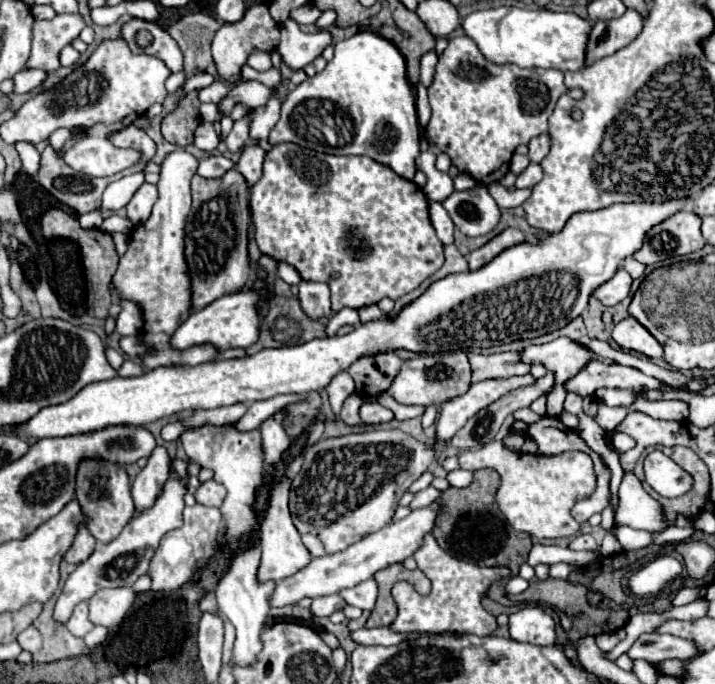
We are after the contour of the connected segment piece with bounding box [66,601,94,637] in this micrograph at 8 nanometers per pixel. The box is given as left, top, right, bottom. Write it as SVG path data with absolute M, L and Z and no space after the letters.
M86 601L76 605L76 609L74 609L70 621L66 623L66 627L76 637L84 637L94 627L94 623L88 619L88 603Z

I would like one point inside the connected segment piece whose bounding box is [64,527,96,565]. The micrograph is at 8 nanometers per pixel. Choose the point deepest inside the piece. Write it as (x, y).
(84, 544)

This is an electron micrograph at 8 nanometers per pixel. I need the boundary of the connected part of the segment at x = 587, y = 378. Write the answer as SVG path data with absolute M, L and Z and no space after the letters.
M600 359L588 363L576 377L566 383L570 393L578 393L582 397L592 395L596 389L632 389L632 391L688 391L686 387L672 387L656 377L644 375L638 369L624 365L608 365Z

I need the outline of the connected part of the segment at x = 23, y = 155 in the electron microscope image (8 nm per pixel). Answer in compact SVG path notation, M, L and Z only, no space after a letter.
M24 141L16 143L14 147L16 147L16 151L18 151L20 159L22 159L22 167L24 167L24 171L26 171L28 175L36 177L38 163L40 163L40 153L36 151L36 147L34 147L32 143L24 143Z

